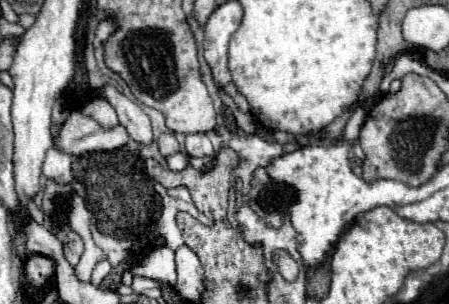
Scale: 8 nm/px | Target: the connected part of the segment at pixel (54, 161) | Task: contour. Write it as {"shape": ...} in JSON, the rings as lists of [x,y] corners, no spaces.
{"shape":[[[54,146],[48,150],[46,160],[42,164],[42,172],[46,178],[58,180],[58,182],[72,182],[72,158],[64,152],[58,152]]]}

